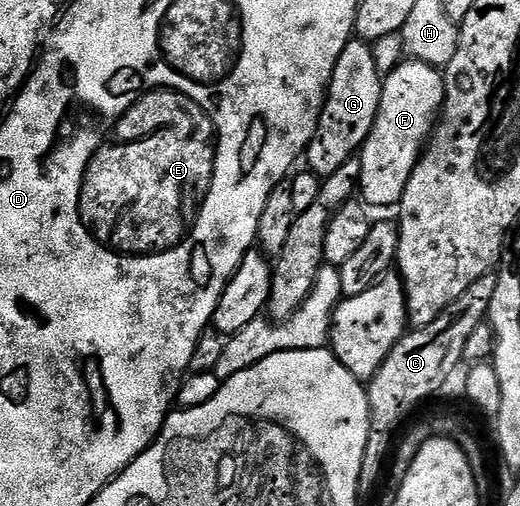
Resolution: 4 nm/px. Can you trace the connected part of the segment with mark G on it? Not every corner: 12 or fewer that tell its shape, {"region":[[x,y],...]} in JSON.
{"region":[[352,39],[333,67],[305,154],[321,179],[373,131],[383,77]]}

